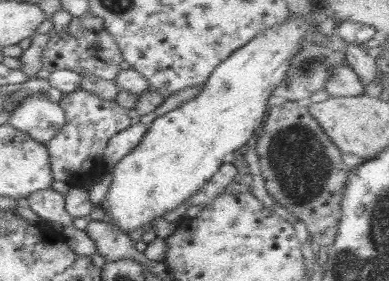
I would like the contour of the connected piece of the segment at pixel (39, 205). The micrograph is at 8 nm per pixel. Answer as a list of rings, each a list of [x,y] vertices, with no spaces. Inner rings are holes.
[[[51,187],[31,193],[27,201],[33,213],[36,213],[39,223],[53,222],[64,227],[73,224],[74,219],[65,210],[64,196]]]

